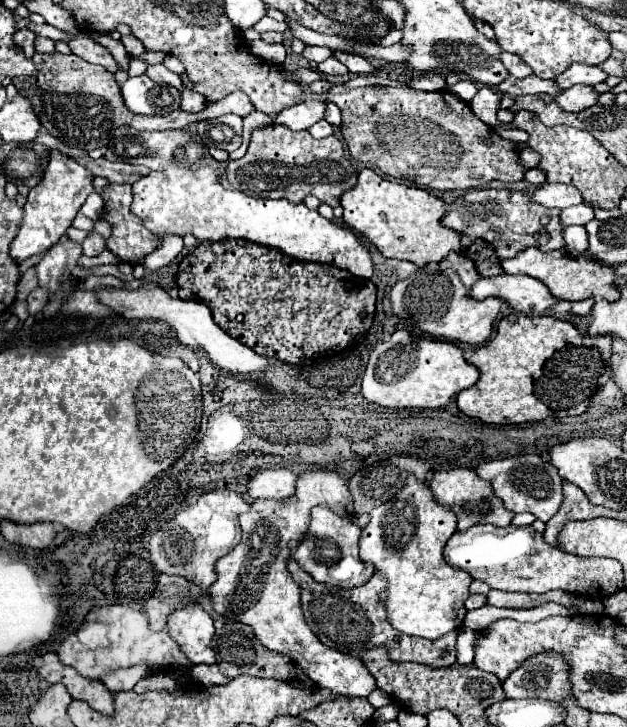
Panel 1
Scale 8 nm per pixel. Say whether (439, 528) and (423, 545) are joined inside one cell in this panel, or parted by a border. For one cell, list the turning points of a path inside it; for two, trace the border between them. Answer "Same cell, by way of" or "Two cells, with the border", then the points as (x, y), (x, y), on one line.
Same cell, by way of (430, 536)

